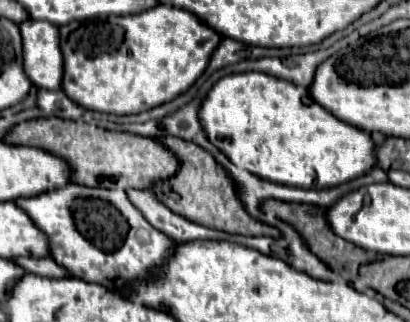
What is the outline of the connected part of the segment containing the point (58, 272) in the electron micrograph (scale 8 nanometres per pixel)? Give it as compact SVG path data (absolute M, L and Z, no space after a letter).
M22 257L22 259L16 259L16 263L22 263L22 267L26 267L28 273L34 273L40 277L54 277L54 279L70 277L70 273L62 265L58 265L52 257L46 257L46 259Z

